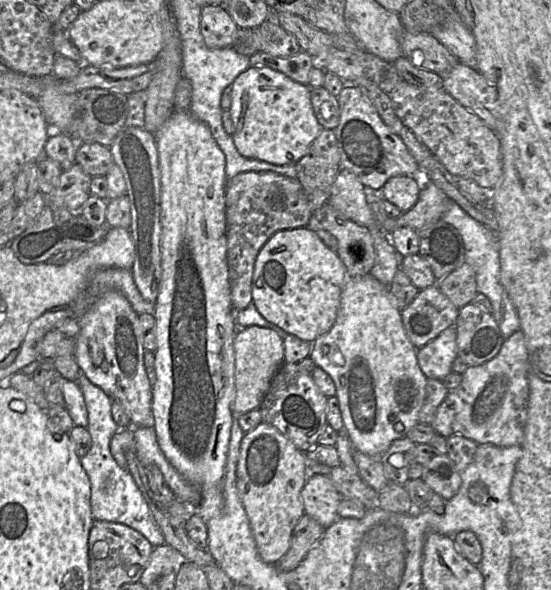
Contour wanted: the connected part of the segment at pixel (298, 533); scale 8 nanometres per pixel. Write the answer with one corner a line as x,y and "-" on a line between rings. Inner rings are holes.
305,513
293,529
288,551
274,564
275,567
282,572
294,570
319,541
324,530
317,520

